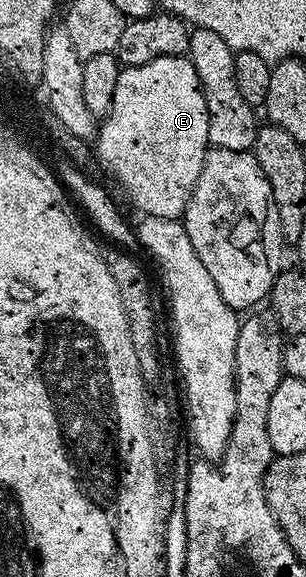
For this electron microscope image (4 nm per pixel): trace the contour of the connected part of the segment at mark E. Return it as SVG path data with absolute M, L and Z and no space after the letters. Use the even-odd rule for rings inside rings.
M170 55L157 57L157 61L149 61L145 65L123 67L117 77L117 89L113 89L113 109L109 109L109 113L100 122L99 134L95 136L93 146L95 146L95 155L99 158L100 165L120 183L124 193L127 194L128 201L140 211L140 216L179 219L188 203L191 202L191 194L197 185L197 177L201 175L201 165L205 163L209 150L209 109L205 105L197 69L193 69L190 58L187 55Z

